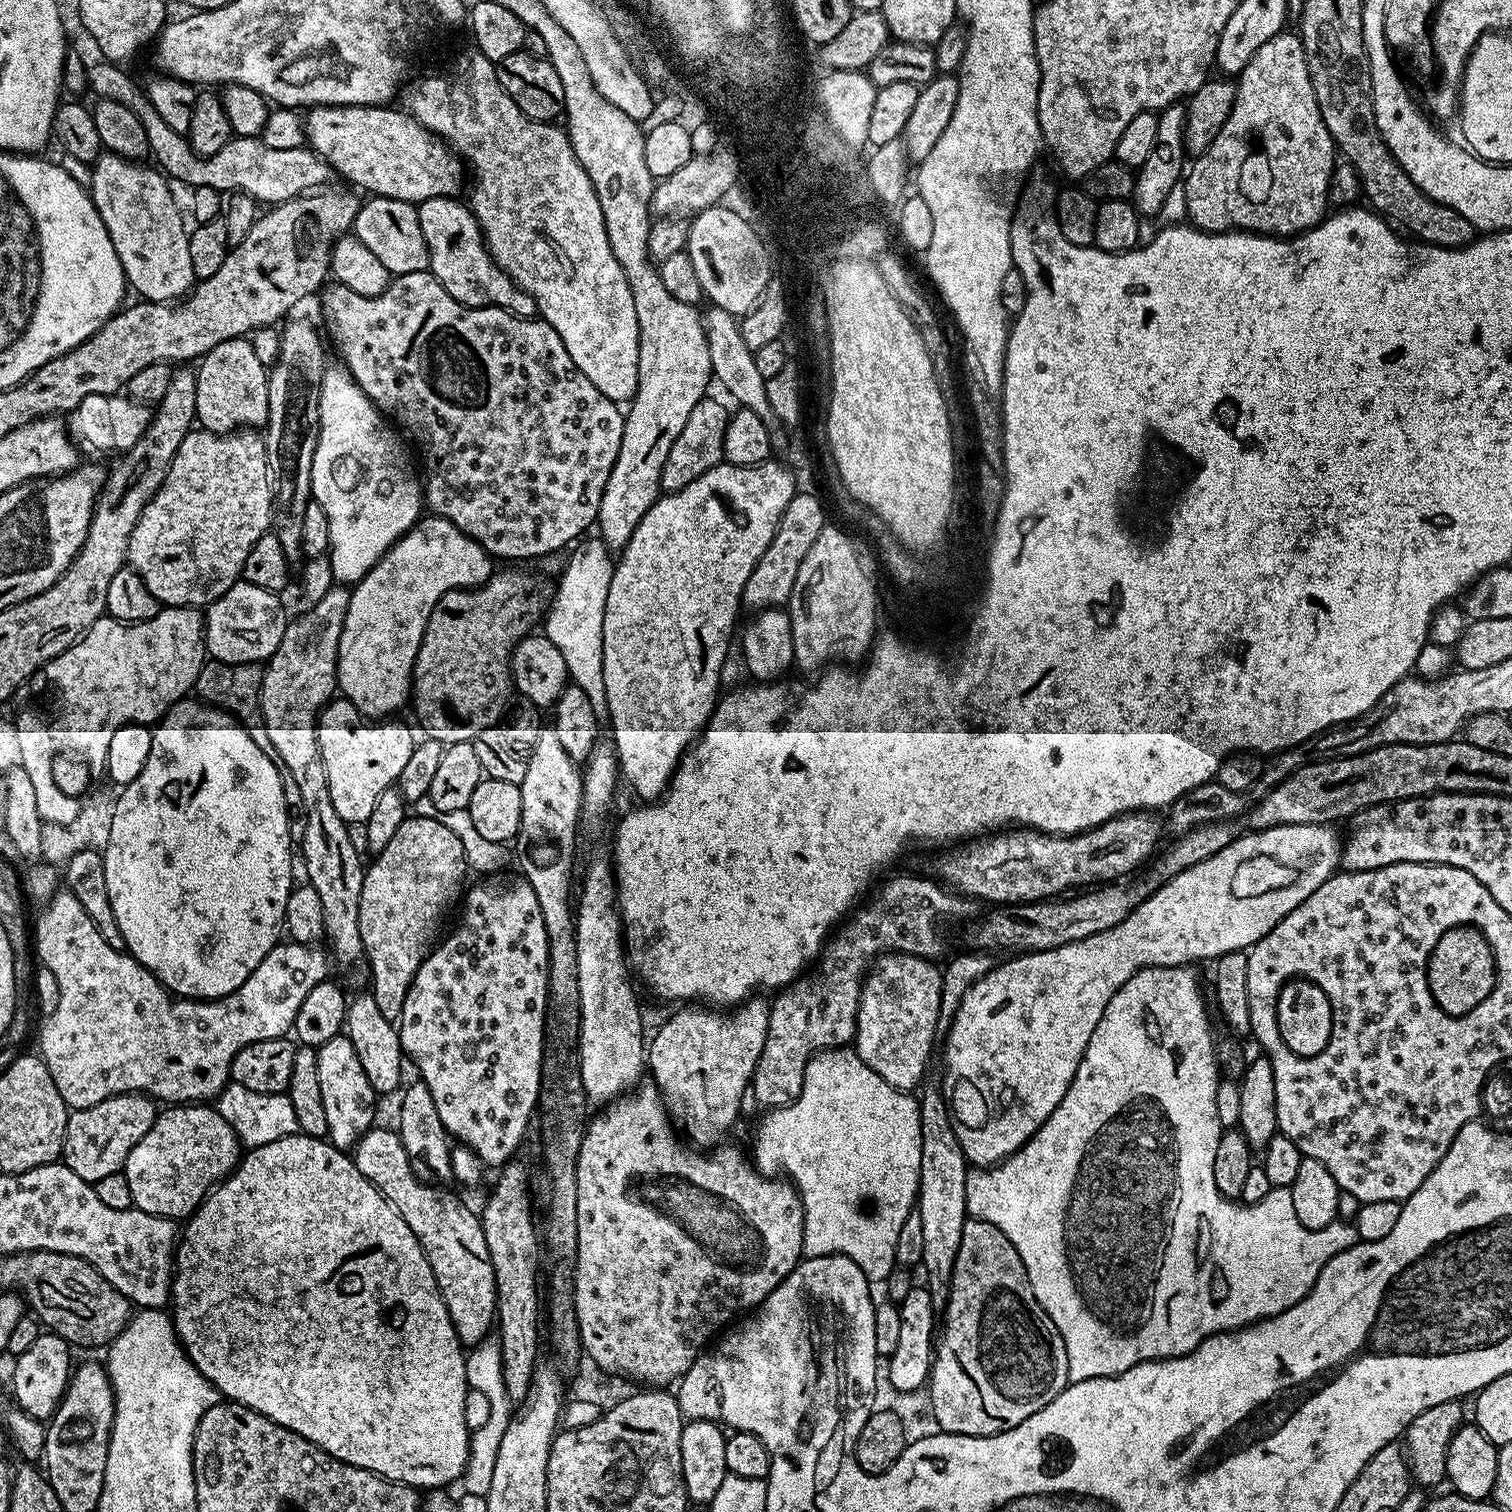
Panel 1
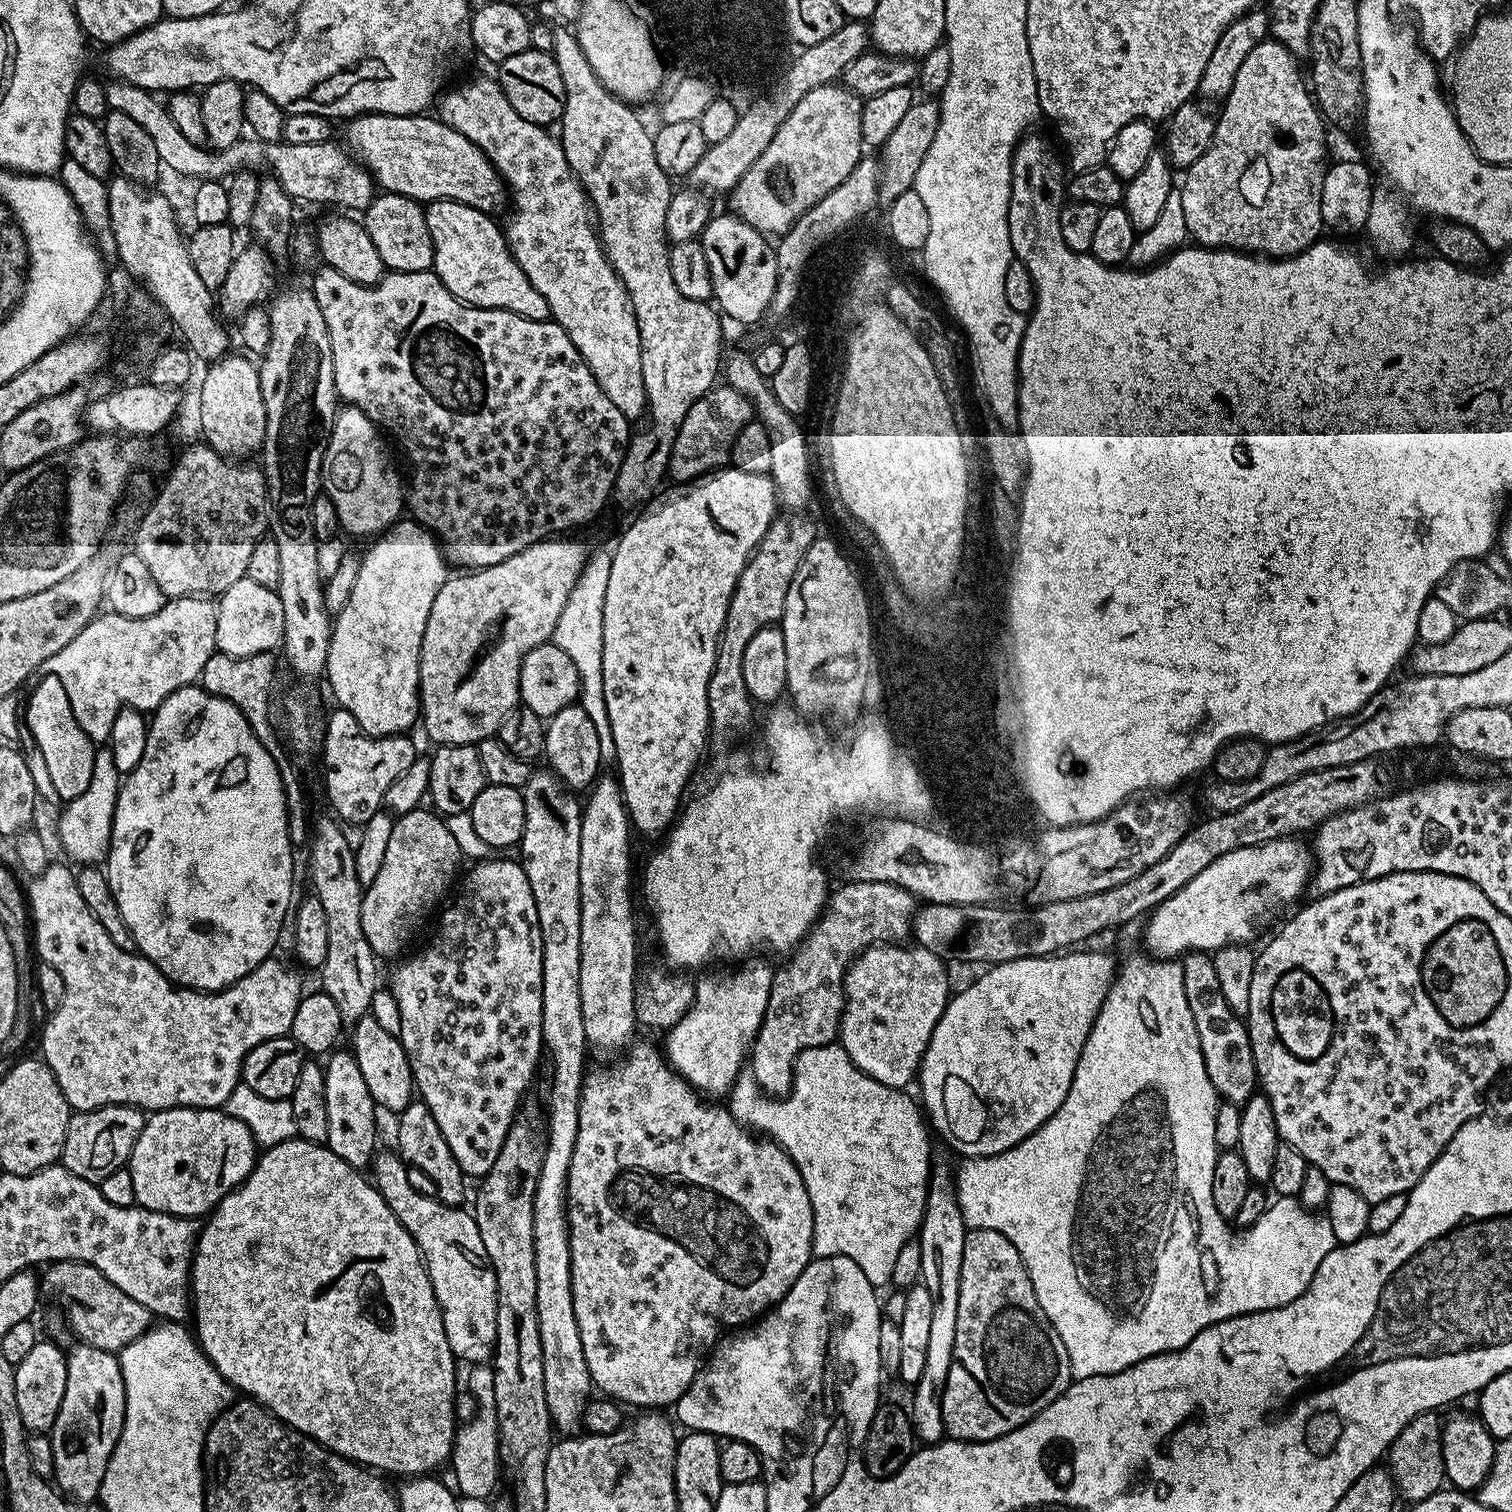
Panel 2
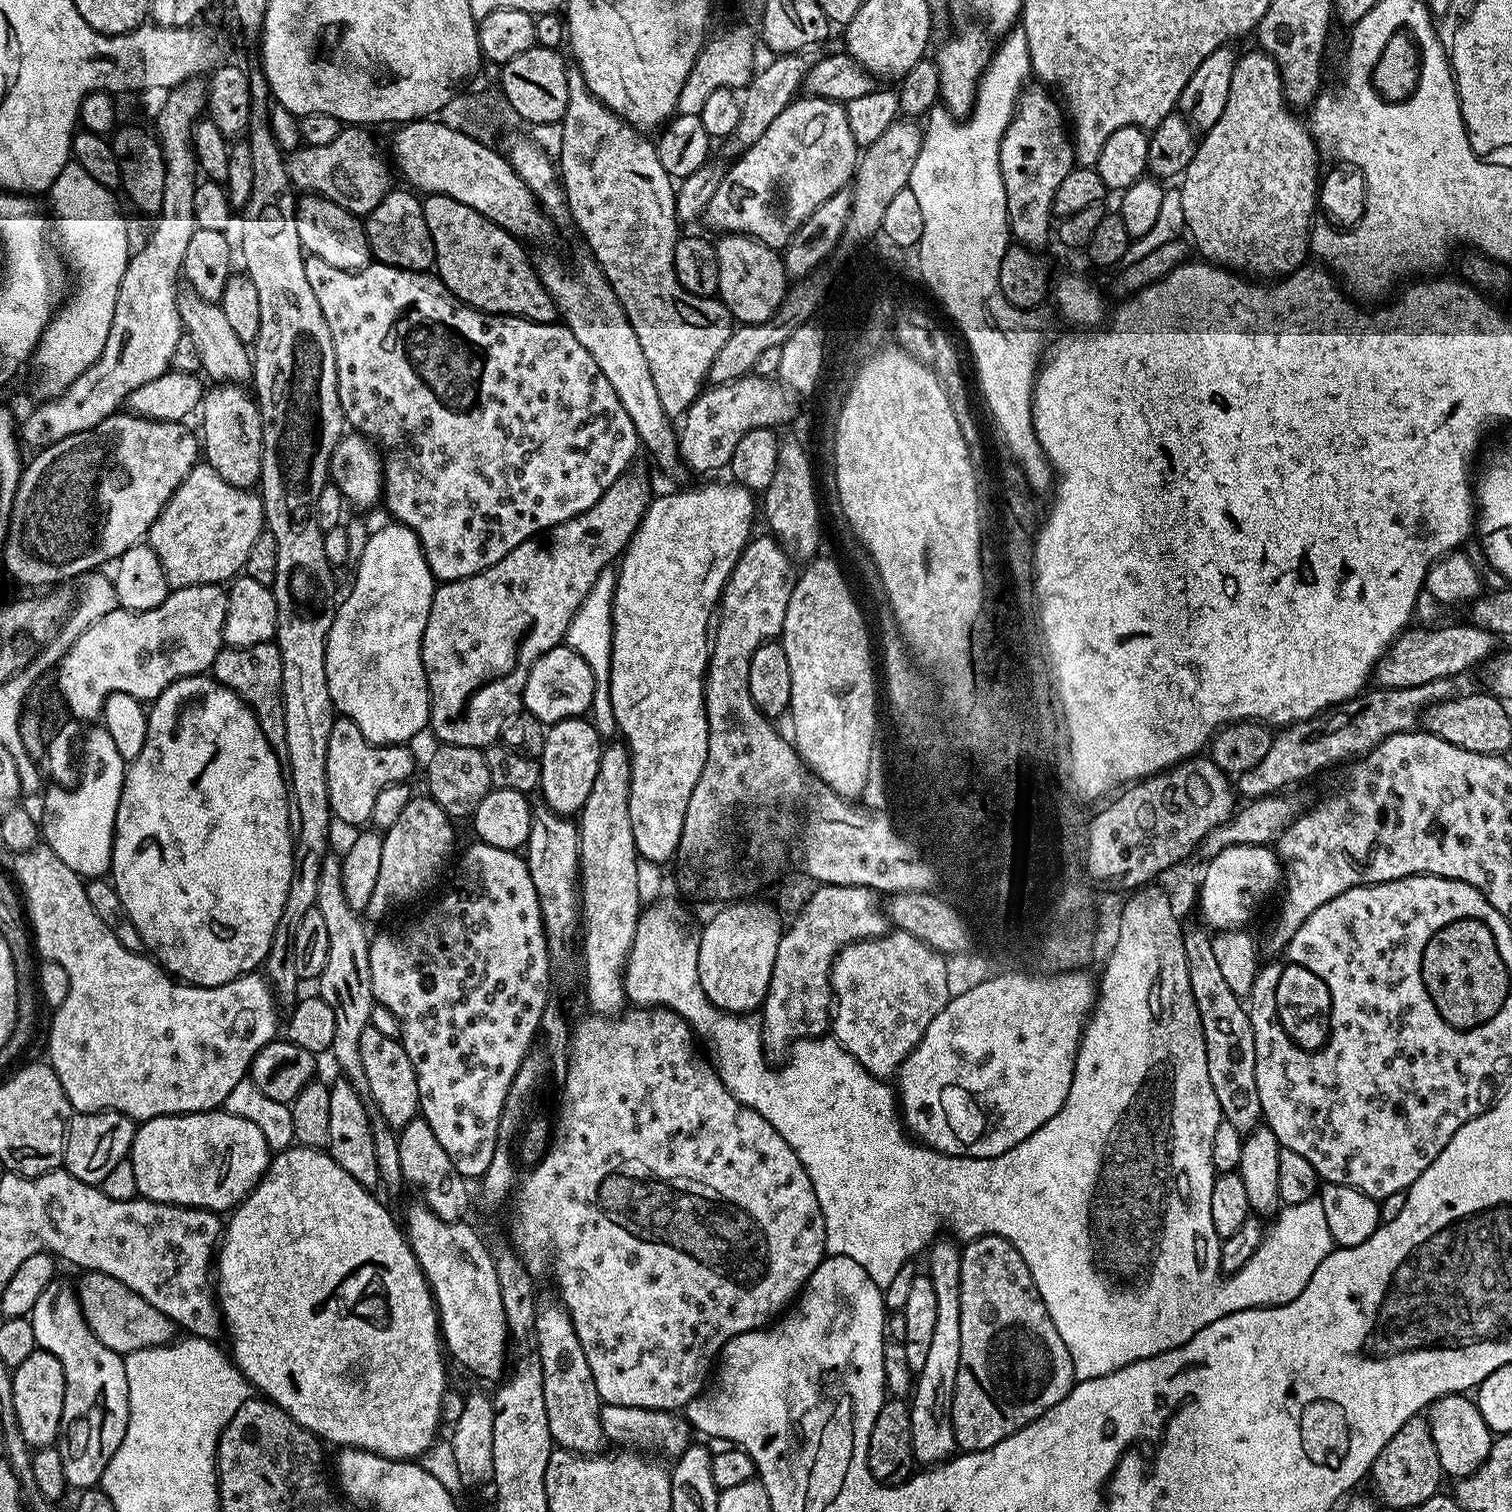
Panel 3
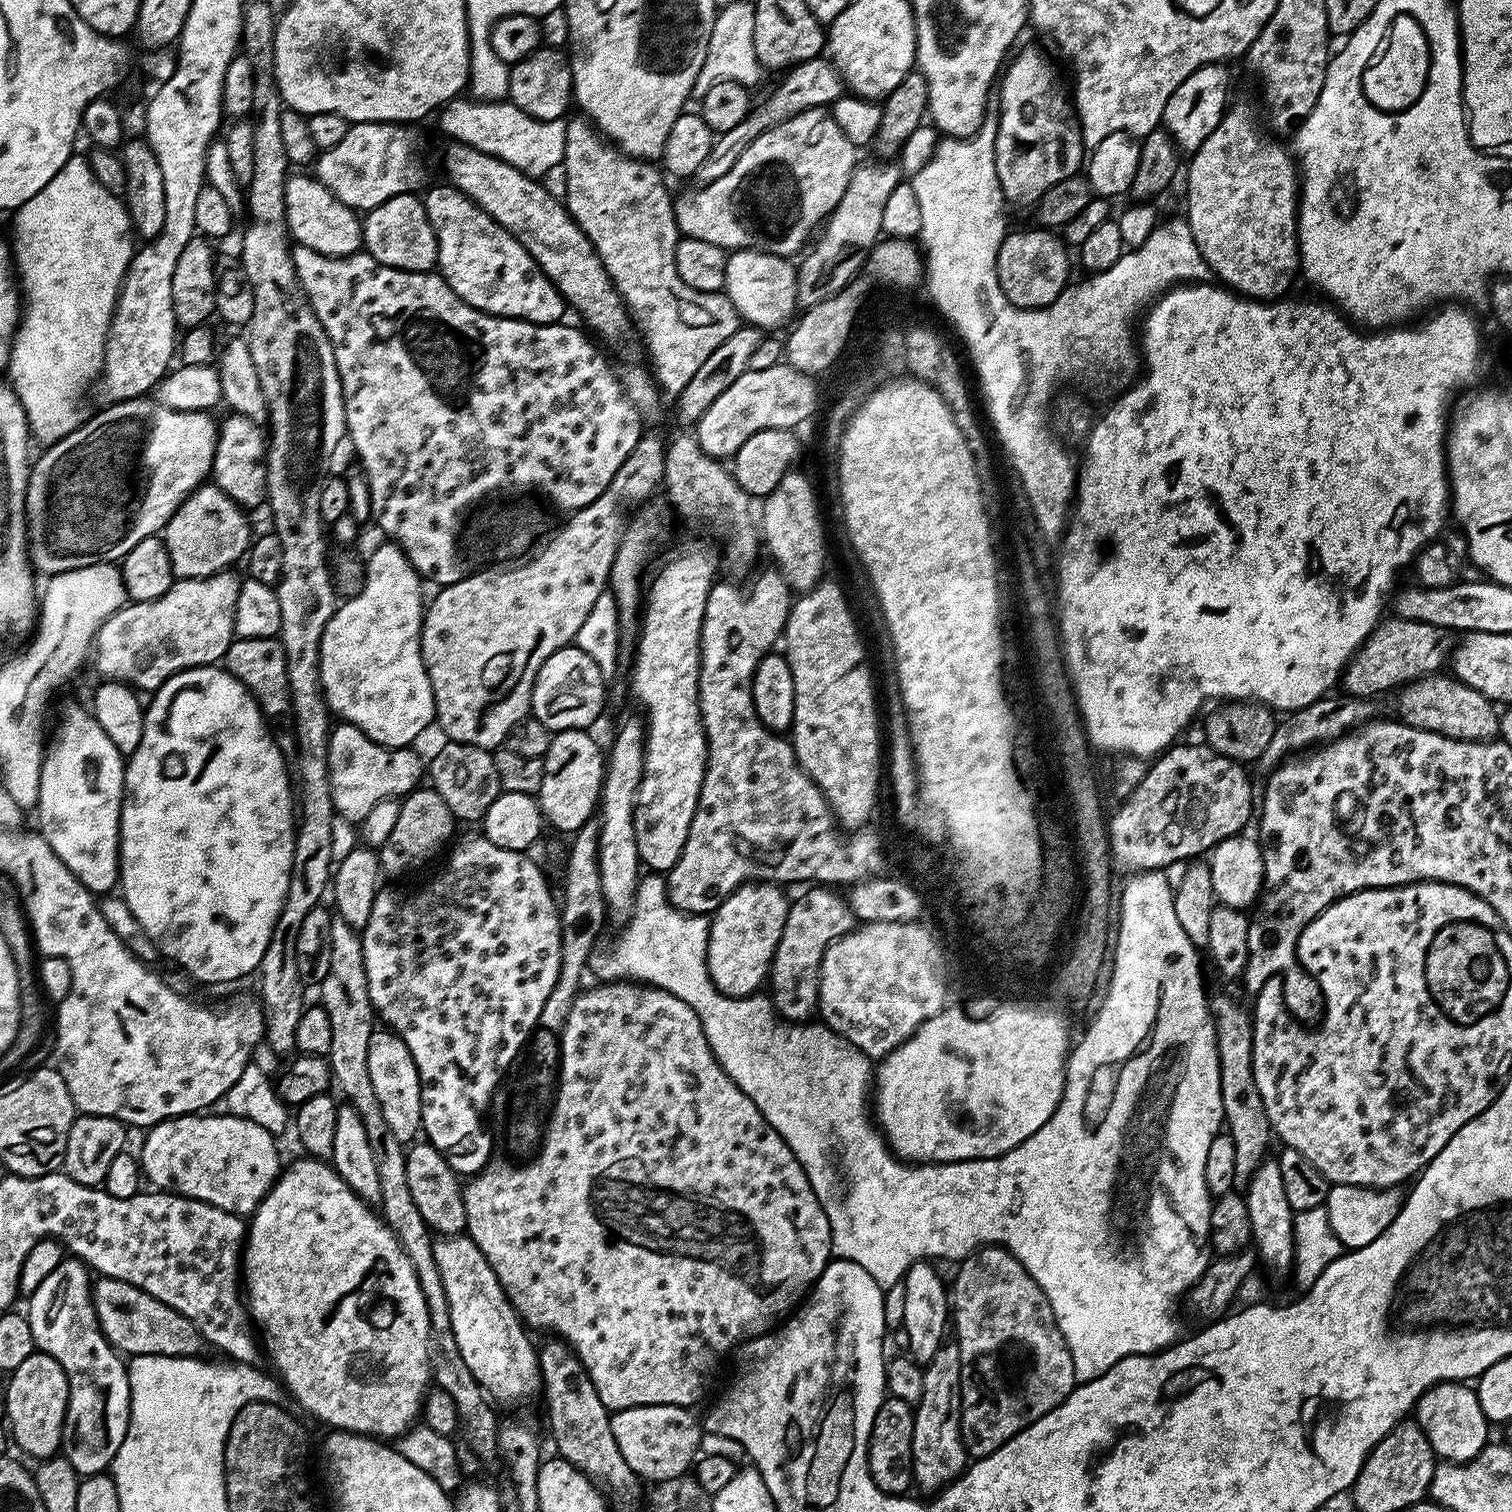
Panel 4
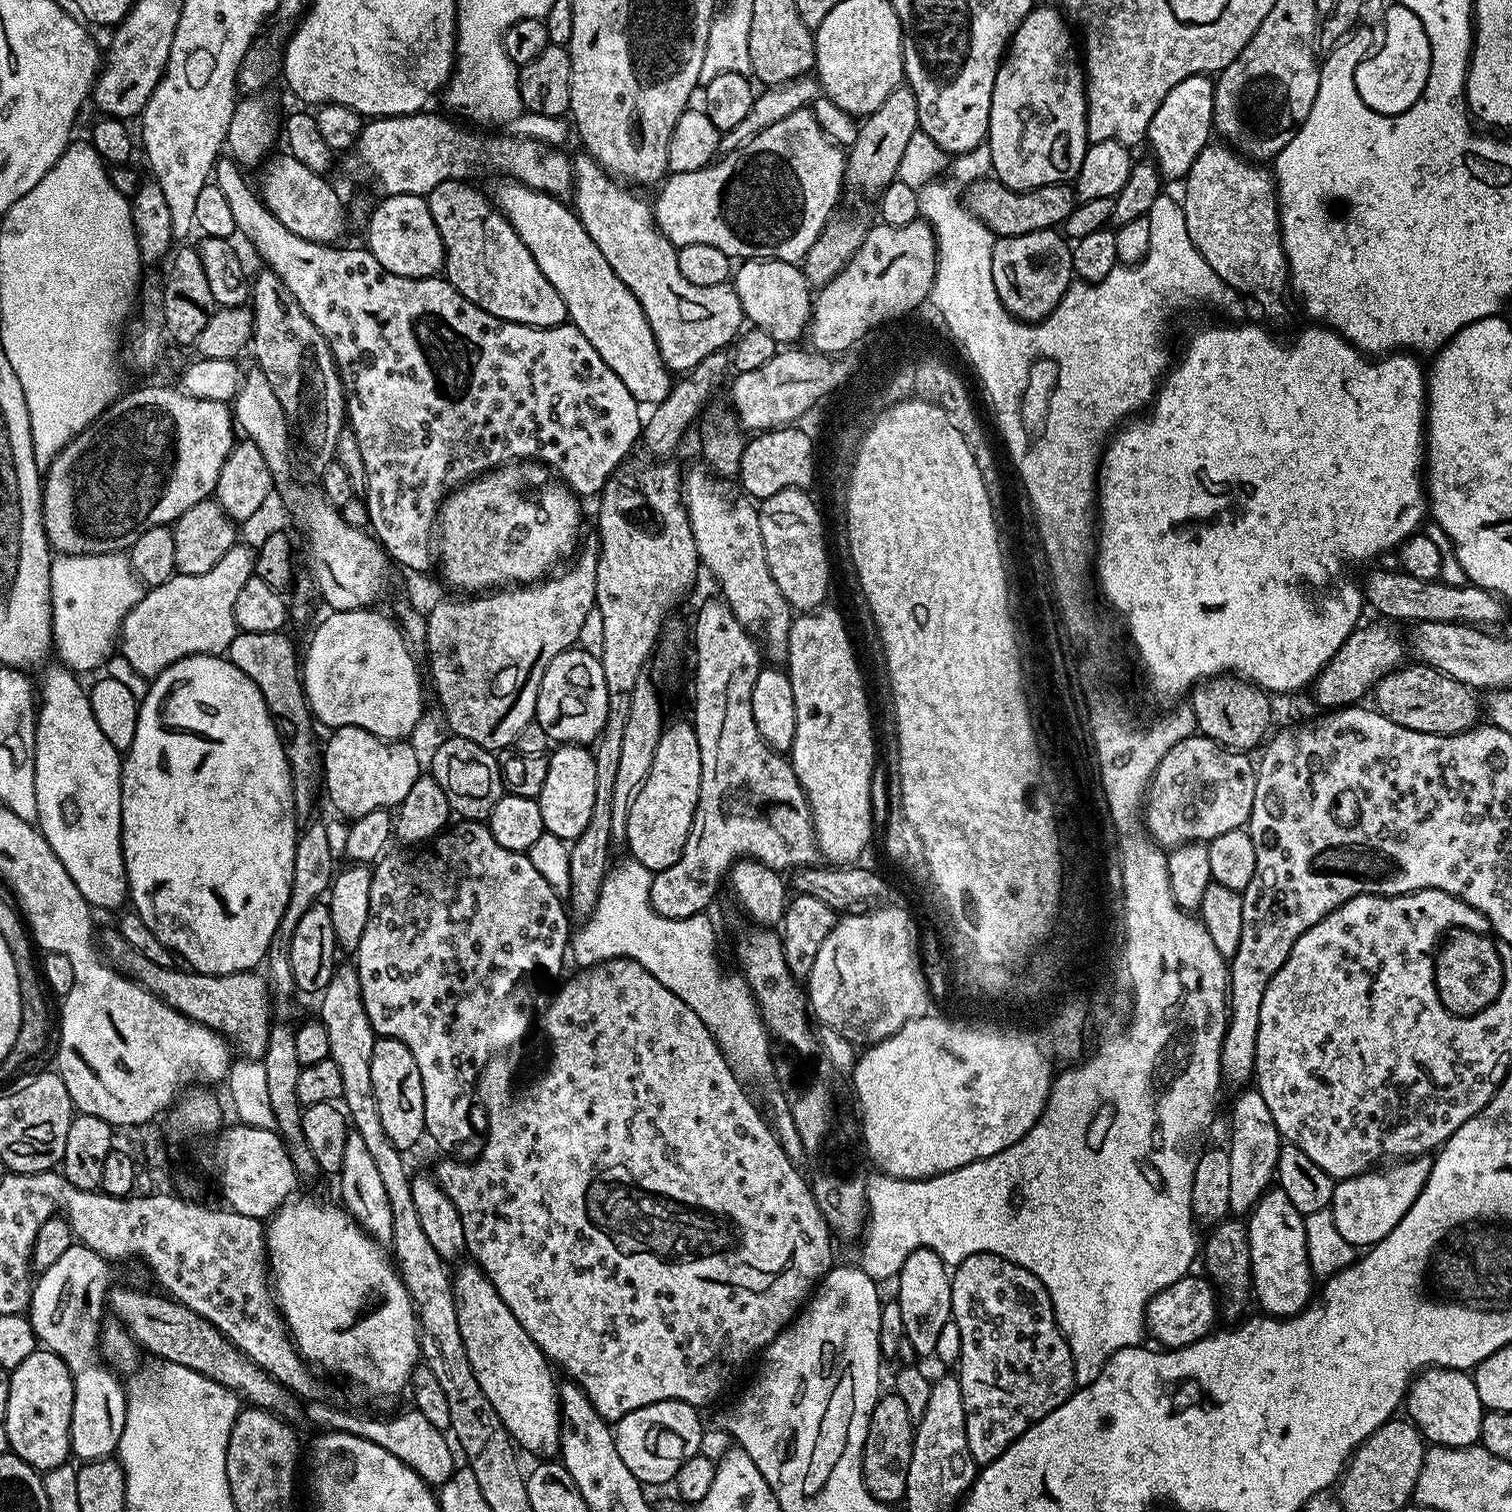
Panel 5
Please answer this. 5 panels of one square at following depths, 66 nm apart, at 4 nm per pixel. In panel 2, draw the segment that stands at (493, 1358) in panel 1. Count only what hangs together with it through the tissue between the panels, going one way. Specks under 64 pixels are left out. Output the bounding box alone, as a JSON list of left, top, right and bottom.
[450,1366,502,1500]

